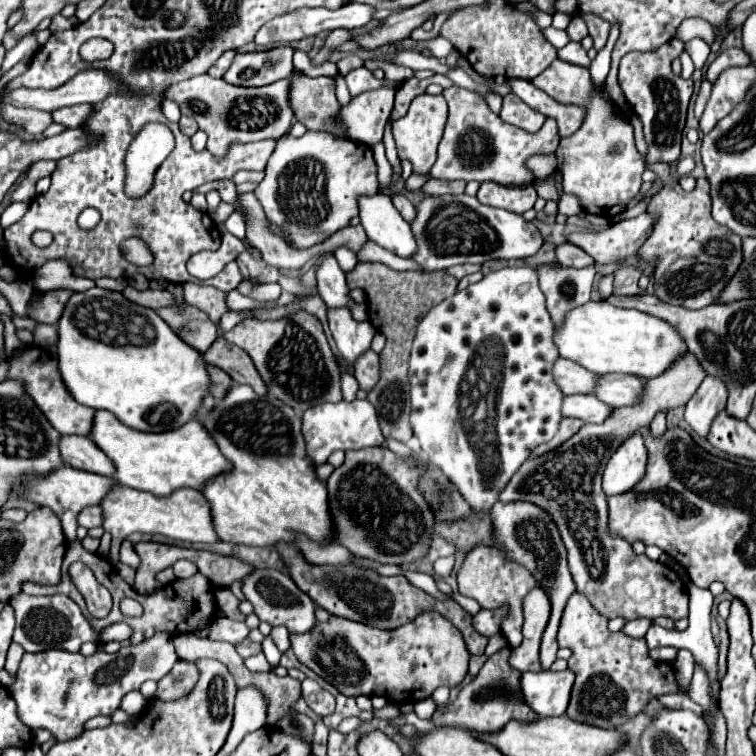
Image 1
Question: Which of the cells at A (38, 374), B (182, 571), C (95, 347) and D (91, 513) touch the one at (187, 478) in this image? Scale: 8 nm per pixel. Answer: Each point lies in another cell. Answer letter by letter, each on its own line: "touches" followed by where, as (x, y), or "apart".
A: touches (92, 423)
B: apart
C: touches (141, 430)
D: apart

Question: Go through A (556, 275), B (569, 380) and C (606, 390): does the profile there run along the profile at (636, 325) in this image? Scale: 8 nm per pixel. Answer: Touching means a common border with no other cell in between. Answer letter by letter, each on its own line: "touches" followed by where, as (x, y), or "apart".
A: touches (571, 310)
B: touches (581, 365)
C: touches (625, 373)

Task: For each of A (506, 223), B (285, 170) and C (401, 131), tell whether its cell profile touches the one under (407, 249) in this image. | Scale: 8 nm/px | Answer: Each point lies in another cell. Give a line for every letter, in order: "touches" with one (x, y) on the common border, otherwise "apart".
A: touches (415, 239)
B: touches (364, 195)
C: apart

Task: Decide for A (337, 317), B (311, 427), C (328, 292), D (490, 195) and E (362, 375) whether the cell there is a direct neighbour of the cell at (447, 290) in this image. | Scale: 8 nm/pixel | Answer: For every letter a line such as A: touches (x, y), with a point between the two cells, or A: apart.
A: touches (372, 325)
B: touches (377, 417)
C: touches (347, 282)
D: apart
E: touches (379, 373)

